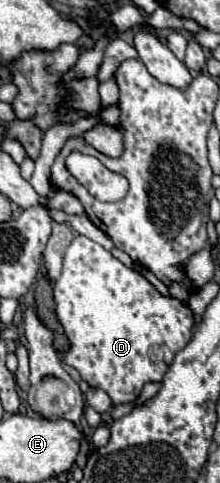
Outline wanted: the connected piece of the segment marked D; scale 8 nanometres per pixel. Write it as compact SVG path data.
M80 234L64 254L54 302L56 316L72 344L64 362L76 368L84 382L102 388L114 406L132 402L146 382L160 382L176 352L192 338L194 320L186 304L160 296L146 278Z

